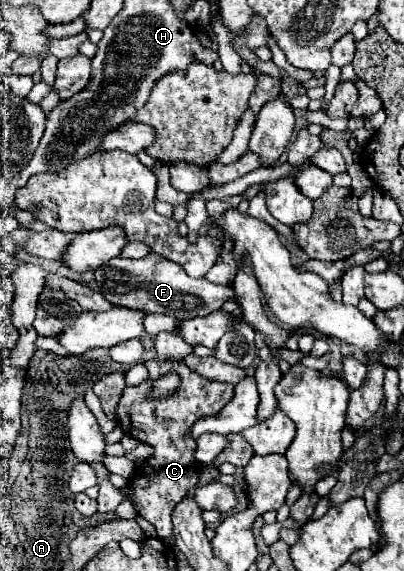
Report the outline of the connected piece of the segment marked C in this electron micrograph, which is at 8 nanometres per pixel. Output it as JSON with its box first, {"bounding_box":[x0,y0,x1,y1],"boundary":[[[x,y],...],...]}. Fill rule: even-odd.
{"bounding_box":[117,359,233,547],"boundary":[[[149,359],[145,361],[145,365],[149,367],[151,379],[137,387],[125,387],[117,407],[117,419],[125,435],[131,435],[137,441],[149,443],[153,447],[153,455],[145,461],[145,467],[151,467],[151,469],[137,469],[129,485],[135,493],[137,513],[155,525],[159,539],[175,547],[171,505],[173,501],[181,501],[181,497],[187,495],[187,491],[197,483],[197,473],[199,473],[199,463],[193,459],[193,449],[197,443],[191,437],[185,437],[185,429],[191,427],[193,421],[201,417],[219,413],[227,405],[229,397],[233,397],[233,385],[205,381],[201,375],[197,375],[183,363],[173,365],[173,361]],[[163,371],[177,371],[181,377],[181,385],[171,397],[155,399],[153,395],[149,395],[149,389],[151,389],[151,383],[163,375]]]}

